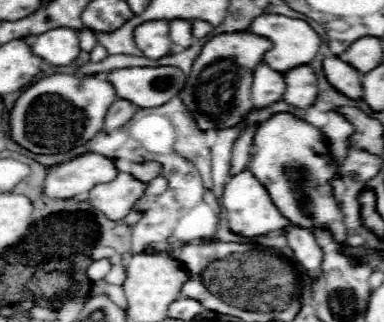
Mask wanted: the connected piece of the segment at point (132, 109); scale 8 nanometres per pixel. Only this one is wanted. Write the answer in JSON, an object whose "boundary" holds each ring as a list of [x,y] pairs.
{"boundary":[[[116,99],[112,103],[112,107],[108,109],[108,115],[106,115],[106,121],[104,121],[104,127],[106,131],[114,131],[118,127],[122,127],[124,123],[128,123],[132,119],[132,115],[138,111],[138,107],[126,99]]]}

